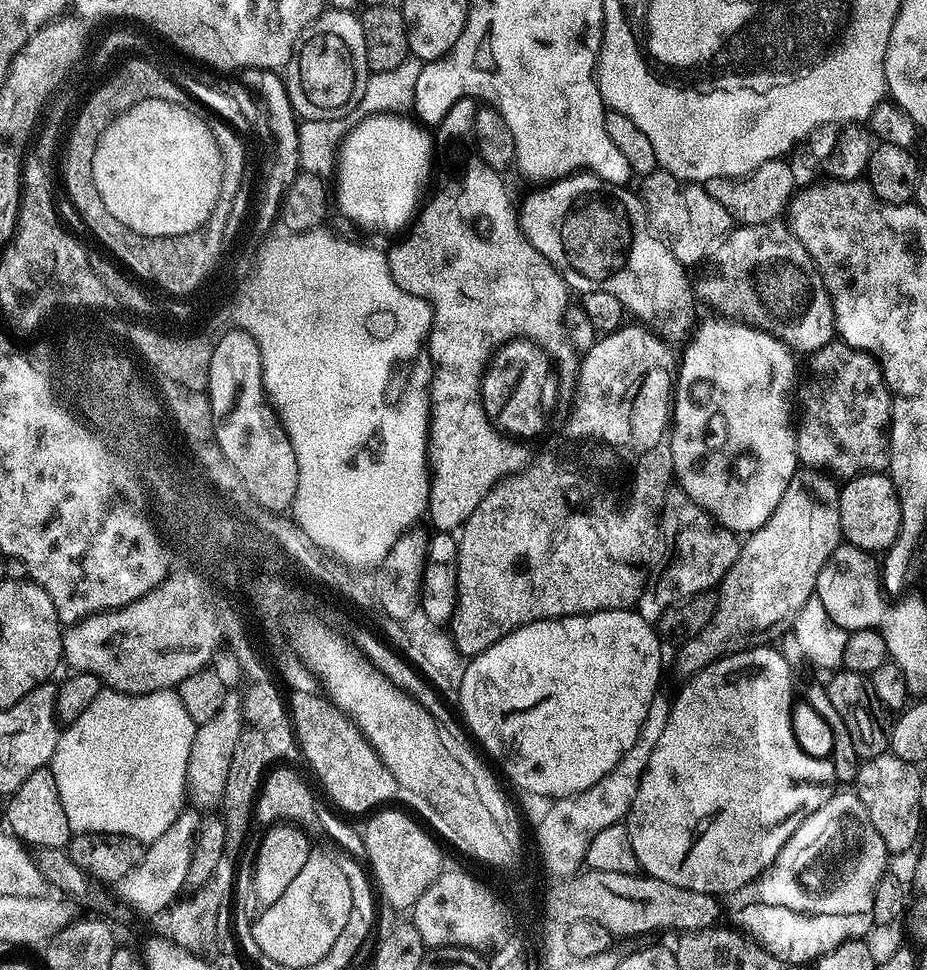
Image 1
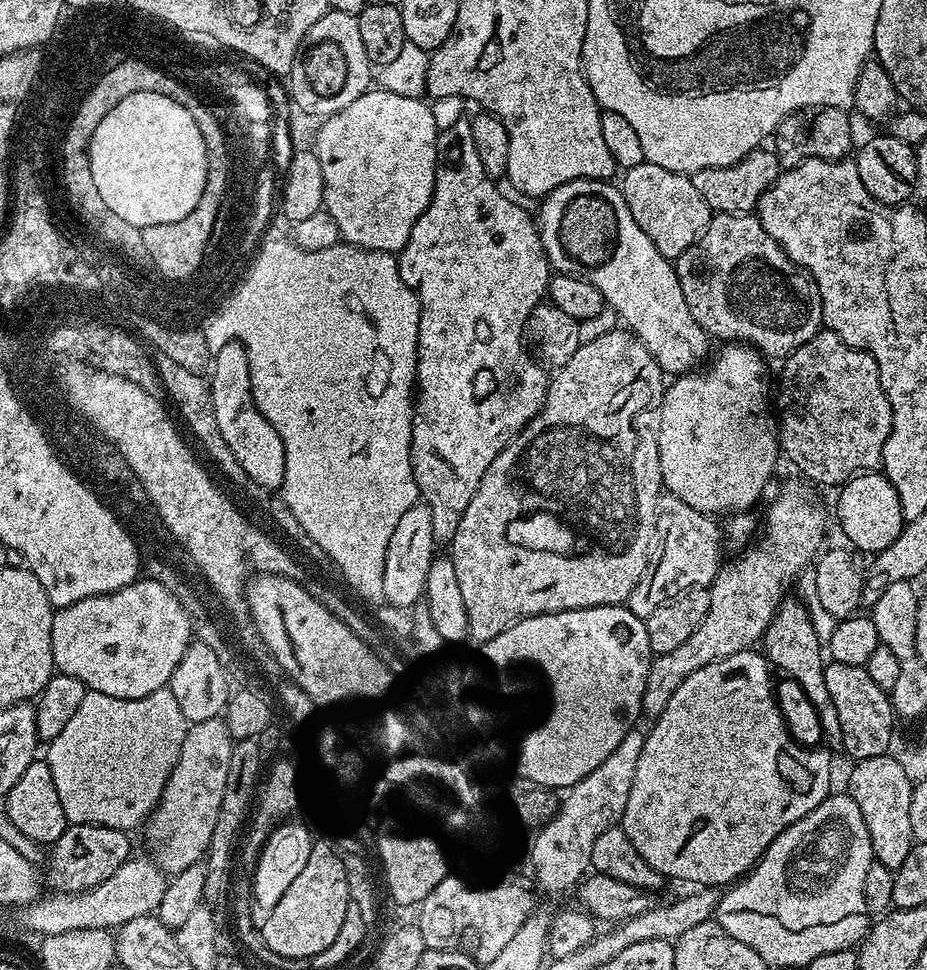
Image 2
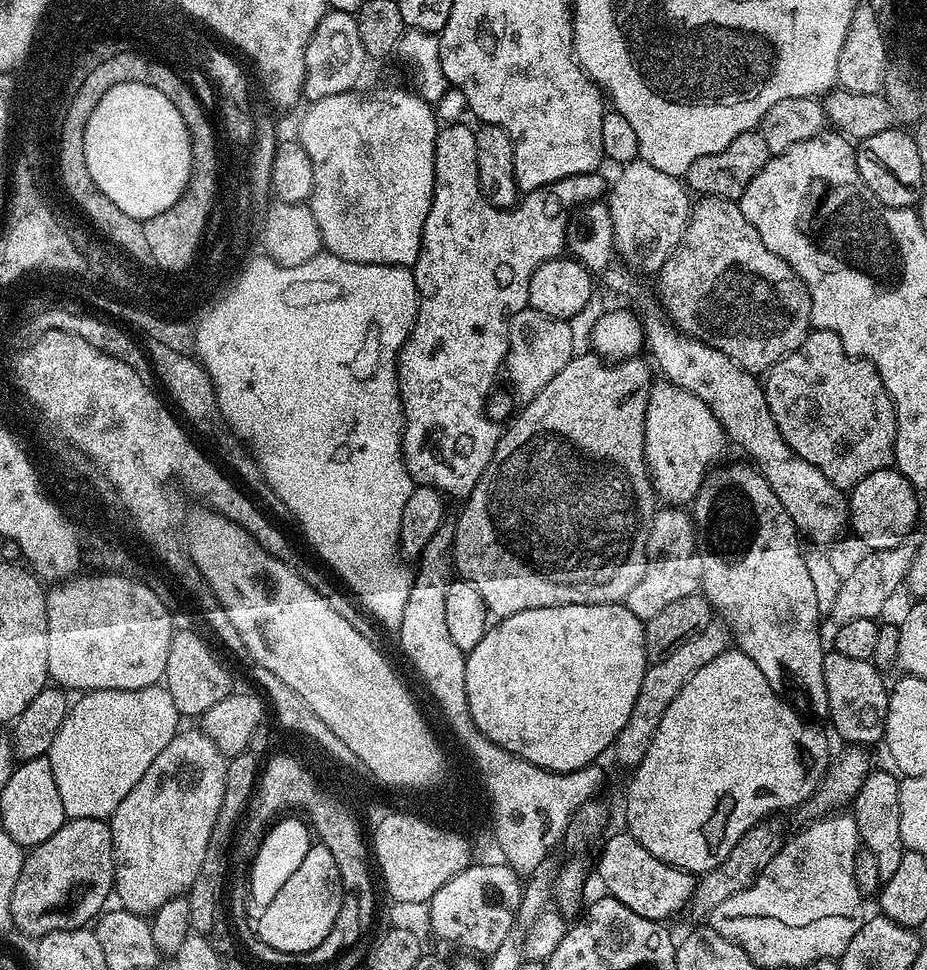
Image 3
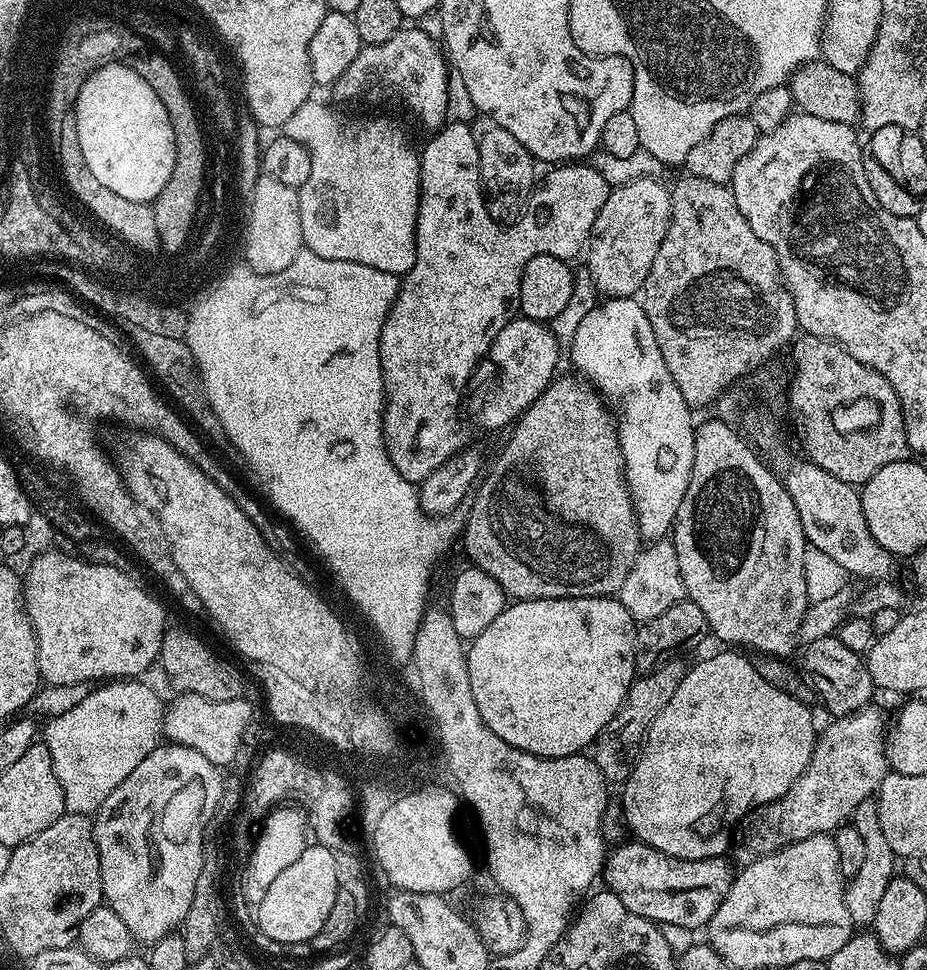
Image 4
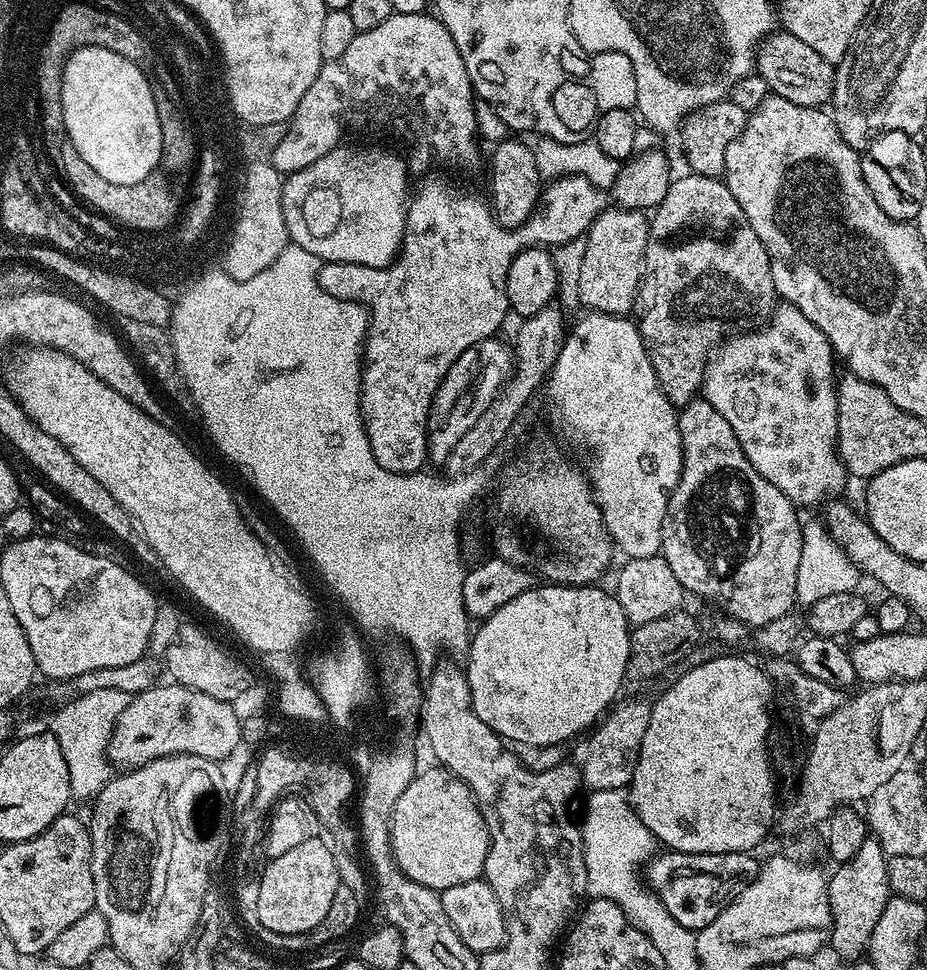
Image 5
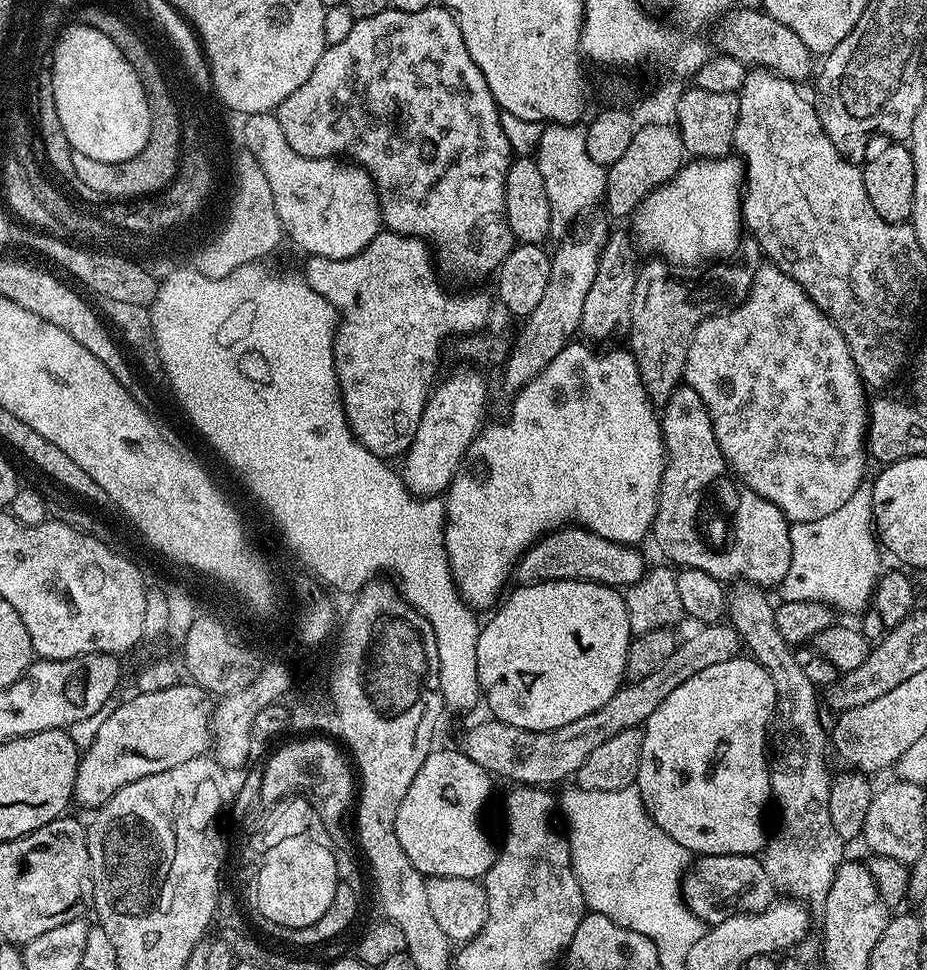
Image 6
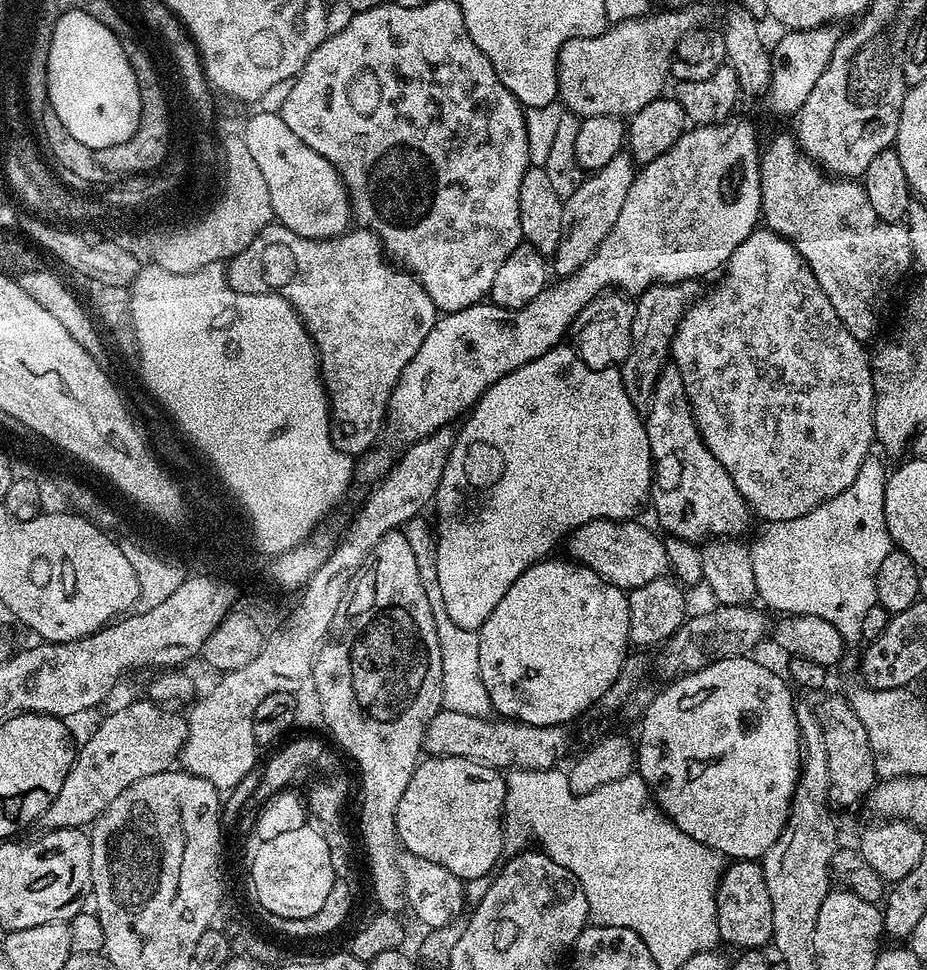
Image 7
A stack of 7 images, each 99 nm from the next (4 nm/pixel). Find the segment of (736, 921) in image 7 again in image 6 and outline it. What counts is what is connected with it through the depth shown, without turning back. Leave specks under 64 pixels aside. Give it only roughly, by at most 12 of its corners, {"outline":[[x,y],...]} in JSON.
{"outline":[[700,856],[682,895],[705,925],[774,900],[763,859]]}

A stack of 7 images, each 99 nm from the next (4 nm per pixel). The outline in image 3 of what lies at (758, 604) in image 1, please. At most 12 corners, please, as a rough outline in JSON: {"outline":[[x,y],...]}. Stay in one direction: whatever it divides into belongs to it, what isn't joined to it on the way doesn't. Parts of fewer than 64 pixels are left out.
{"outline":[[713,622],[678,650],[649,663],[638,702],[610,749],[640,765],[678,690],[729,651]]}

